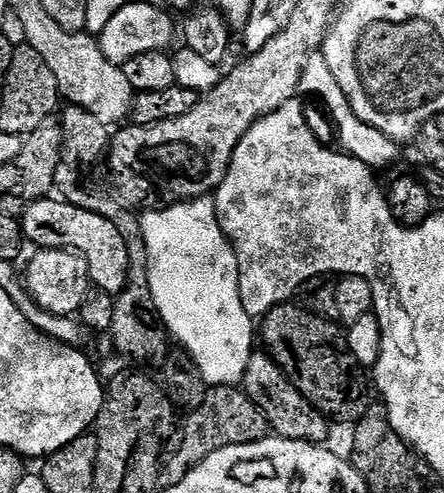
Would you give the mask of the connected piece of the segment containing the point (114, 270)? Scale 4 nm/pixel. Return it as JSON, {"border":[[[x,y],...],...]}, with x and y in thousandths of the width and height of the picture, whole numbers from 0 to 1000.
{"border":[[[106,398],[72,412],[47,436],[45,448],[61,493],[79,491],[79,501],[97,507],[162,507],[180,517],[198,535],[205,574],[223,590],[261,600],[279,584],[279,576],[288,568],[288,495],[279,495],[279,479],[270,479],[261,454],[252,454],[252,446],[205,426],[164,418],[160,410],[146,408],[137,400]]]}

